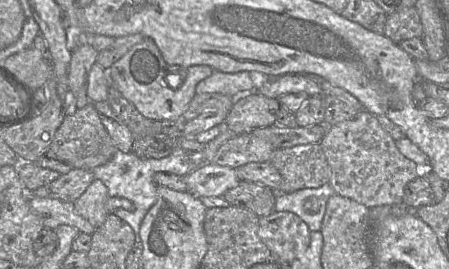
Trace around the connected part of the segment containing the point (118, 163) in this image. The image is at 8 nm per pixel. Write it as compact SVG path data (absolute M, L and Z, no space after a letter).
M118 150L107 164L94 168L92 173L95 179L101 180L106 185L110 197L126 198L133 203L134 209L132 211L117 209L113 213L131 226L135 234L135 247L143 250L140 228L146 214L157 201L158 186L154 182L155 174L164 172L185 177L195 168L195 164L182 151L175 150L174 153L162 159L150 159L140 158L131 152L123 153Z

